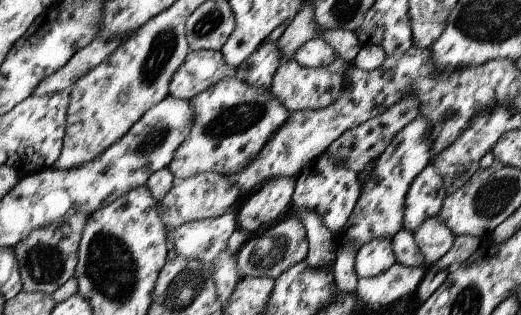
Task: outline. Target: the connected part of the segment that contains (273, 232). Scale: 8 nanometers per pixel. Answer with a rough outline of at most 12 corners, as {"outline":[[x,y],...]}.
{"outline":[[289,216],[236,254],[241,277],[279,278],[306,260],[303,222]]}

